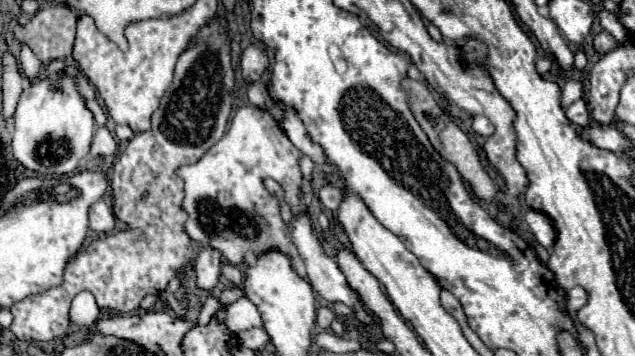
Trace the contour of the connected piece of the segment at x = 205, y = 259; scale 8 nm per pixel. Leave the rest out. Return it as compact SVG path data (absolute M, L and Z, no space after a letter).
M202 249L194 261L196 287L212 293L220 277L220 253L214 249Z

